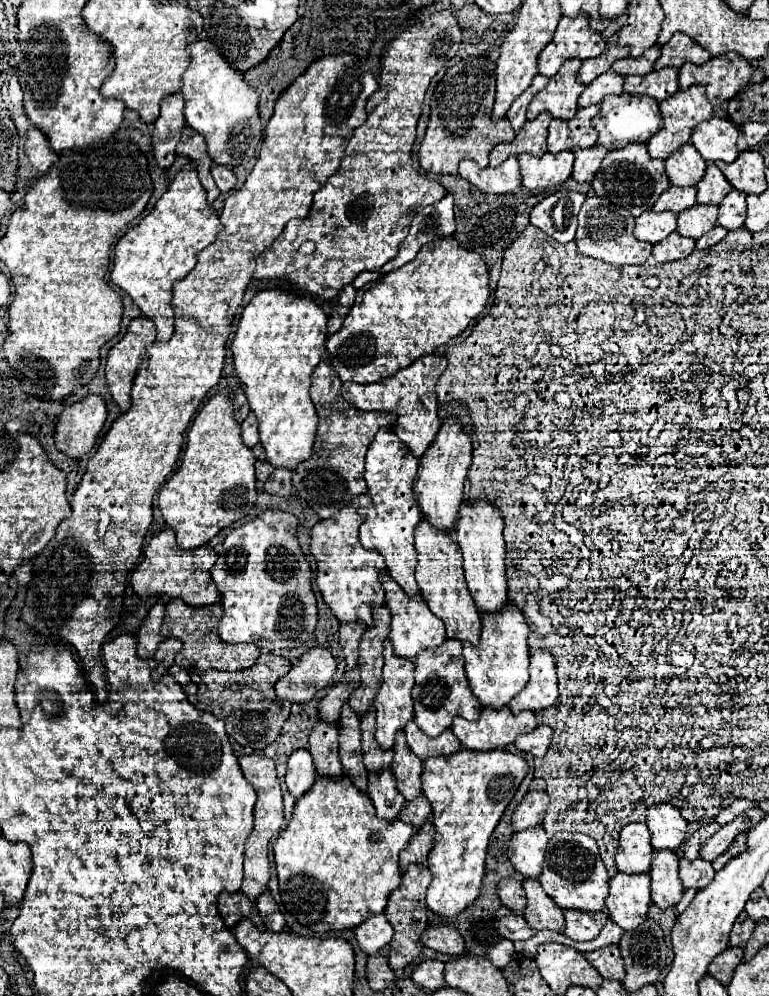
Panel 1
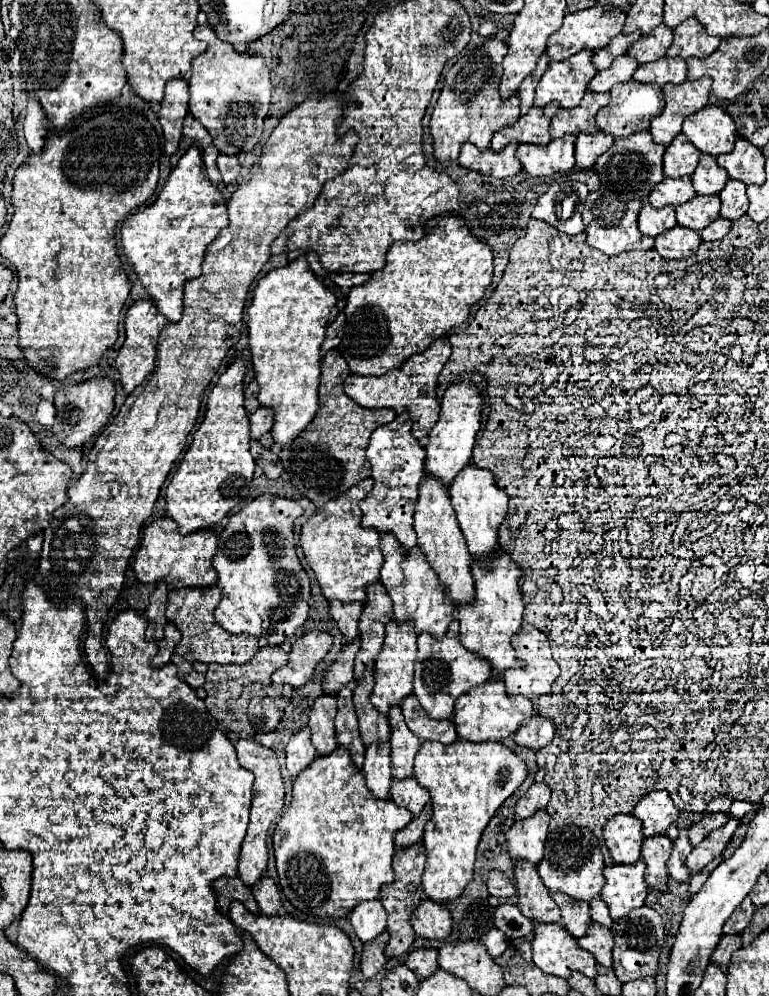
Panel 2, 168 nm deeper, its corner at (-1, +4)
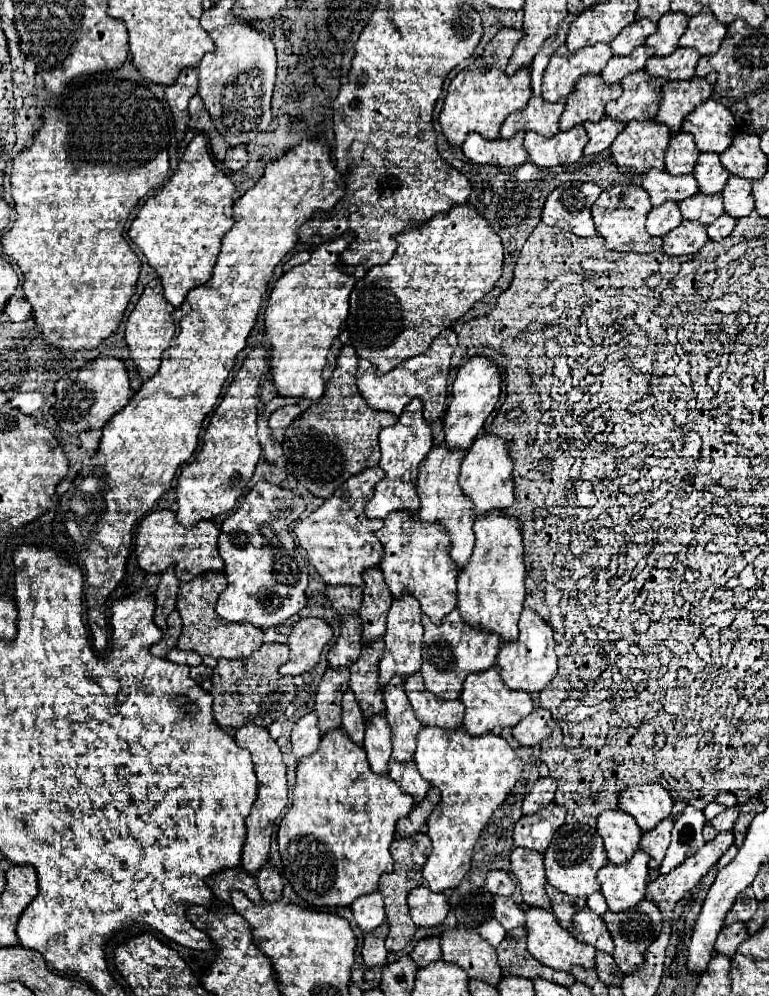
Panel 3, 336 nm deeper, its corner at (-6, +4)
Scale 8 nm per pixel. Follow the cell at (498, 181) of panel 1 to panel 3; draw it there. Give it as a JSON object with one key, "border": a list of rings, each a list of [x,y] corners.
{"border":[[[472,132],[464,140],[462,150],[472,162],[500,162],[500,166],[514,168],[528,160],[522,140],[524,140],[524,132],[516,132],[508,140],[502,140],[502,138],[486,140],[480,134]]]}

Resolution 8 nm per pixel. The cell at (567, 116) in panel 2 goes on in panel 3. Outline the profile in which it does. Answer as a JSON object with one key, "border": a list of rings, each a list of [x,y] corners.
{"border":[[[600,74],[582,76],[568,94],[566,110],[560,118],[560,128],[570,130],[586,120],[598,122],[604,116],[604,106],[622,94],[620,84],[606,84]]]}

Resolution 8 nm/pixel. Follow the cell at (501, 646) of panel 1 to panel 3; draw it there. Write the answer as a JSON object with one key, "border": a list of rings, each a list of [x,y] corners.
{"border":[[[492,510],[476,516],[476,544],[468,564],[458,574],[458,610],[470,624],[490,628],[502,640],[518,638],[518,618],[524,604],[524,562],[522,562],[522,522],[516,516]]]}

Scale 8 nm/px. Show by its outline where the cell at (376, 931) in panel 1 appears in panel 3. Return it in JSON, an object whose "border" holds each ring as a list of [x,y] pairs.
{"border":[[[378,890],[372,892],[372,894],[356,898],[350,908],[352,908],[352,914],[354,914],[362,932],[376,930],[386,916],[384,914],[384,898]]]}

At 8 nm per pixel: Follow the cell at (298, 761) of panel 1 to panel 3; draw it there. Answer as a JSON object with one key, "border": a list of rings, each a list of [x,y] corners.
{"border":[[[314,712],[302,716],[294,728],[292,728],[292,734],[290,734],[290,744],[292,744],[292,752],[294,756],[300,760],[304,756],[310,756],[318,744],[320,744],[320,738],[322,738],[322,732],[318,730],[318,718]]]}

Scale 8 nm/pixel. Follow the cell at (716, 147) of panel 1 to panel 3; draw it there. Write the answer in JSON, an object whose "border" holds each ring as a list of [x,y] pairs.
{"border":[[[708,98],[702,104],[696,106],[690,116],[682,122],[682,132],[690,132],[694,136],[694,142],[700,152],[722,152],[730,146],[734,138],[734,116],[730,110]]]}

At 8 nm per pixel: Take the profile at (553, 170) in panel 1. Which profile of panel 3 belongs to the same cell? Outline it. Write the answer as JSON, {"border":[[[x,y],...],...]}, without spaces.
{"border":[[[582,124],[574,126],[568,132],[556,132],[554,136],[546,138],[538,132],[526,132],[524,148],[528,150],[532,162],[542,168],[572,164],[582,156],[582,150],[588,142],[588,134]]]}

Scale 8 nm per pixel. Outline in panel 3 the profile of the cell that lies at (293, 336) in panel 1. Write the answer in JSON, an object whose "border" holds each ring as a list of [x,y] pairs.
{"border":[[[346,232],[330,244],[322,244],[312,252],[306,264],[286,272],[272,288],[264,324],[272,344],[272,380],[280,396],[318,402],[324,394],[322,370],[326,366],[328,350],[334,338],[340,336],[342,324],[348,318],[348,298],[356,282],[354,274],[346,274],[340,268],[340,254],[352,240],[354,232]]]}

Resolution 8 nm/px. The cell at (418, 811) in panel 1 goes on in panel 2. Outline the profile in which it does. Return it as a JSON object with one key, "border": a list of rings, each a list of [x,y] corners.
{"border":[[[407,778],[405,782],[393,780],[391,800],[397,806],[407,808],[413,816],[417,816],[429,804],[429,792],[423,786],[419,786],[415,778]]]}

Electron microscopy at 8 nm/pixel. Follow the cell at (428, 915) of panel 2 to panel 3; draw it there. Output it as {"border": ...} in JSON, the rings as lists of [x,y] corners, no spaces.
{"border":[[[418,886],[416,890],[410,890],[408,906],[410,906],[410,916],[414,924],[420,928],[438,926],[446,918],[448,908],[450,908],[444,892],[434,894],[426,886]]]}

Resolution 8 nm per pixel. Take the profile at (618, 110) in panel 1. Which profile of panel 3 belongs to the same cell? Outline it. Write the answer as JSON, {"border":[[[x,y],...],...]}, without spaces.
{"border":[[[638,70],[622,80],[622,88],[622,96],[606,104],[606,116],[618,118],[620,122],[650,120],[656,116],[662,88],[660,78],[646,74],[646,70]]]}

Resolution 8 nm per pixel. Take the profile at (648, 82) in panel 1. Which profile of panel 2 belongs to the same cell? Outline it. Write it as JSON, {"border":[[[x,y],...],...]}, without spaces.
{"border":[[[661,58],[653,64],[639,64],[639,68],[633,74],[633,80],[641,84],[681,84],[687,80],[687,66],[683,58]]]}

